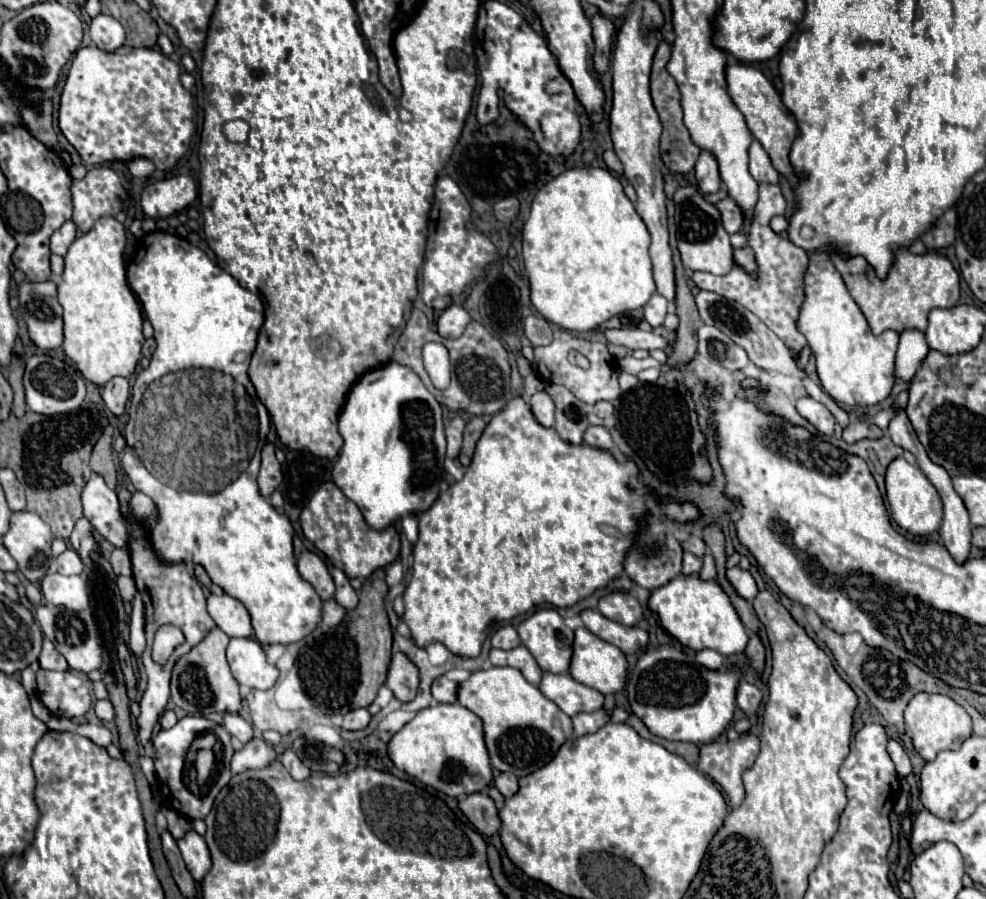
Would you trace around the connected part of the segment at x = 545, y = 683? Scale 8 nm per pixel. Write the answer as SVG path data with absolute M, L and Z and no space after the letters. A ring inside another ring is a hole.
M543 673L539 689L563 713L567 713L571 717L581 711L587 711L587 713L597 711L603 707L603 701L605 701L603 693L575 681L569 673L565 673L565 675Z

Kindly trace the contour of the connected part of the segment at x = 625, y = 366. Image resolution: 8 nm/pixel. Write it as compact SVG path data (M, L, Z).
M623 357L621 361L619 361L619 369L623 371L623 373L633 373L633 375L637 375L639 371L643 371L643 369L649 369L649 367L661 367L661 363L657 361L657 359L653 359L653 357L647 357L647 359L635 359L635 357Z

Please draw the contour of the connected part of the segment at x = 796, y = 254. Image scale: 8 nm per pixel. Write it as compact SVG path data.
M759 183L759 201L755 207L755 221L749 227L747 235L733 235L731 243L733 247L743 247L749 245L755 251L757 265L759 265L759 279L755 281L749 273L745 273L741 267L733 267L731 273L727 275L711 275L697 271L693 273L693 281L699 289L713 291L725 299L737 301L739 305L747 307L751 313L755 313L791 351L799 353L807 341L797 329L797 319L799 319L799 309L803 303L803 275L809 265L809 257L801 247L795 247L791 241L780 234L773 233L769 227L769 219L775 215L785 213L785 199L781 195L781 189L771 183Z

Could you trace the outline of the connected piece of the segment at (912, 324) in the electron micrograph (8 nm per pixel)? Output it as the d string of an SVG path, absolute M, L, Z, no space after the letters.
M899 249L895 255L895 263L887 275L885 281L877 279L875 271L867 265L867 261L863 257L849 257L845 259L843 255L831 255L831 261L835 265L835 269L841 273L851 297L855 299L855 303L859 305L859 309L863 311L873 335L881 335L883 331L891 329L891 331L905 331L905 329L917 329L917 331L925 331L927 329L927 315L931 309L935 307L955 307L959 301L959 275L953 269L951 261L939 253L925 253L925 255L913 255L907 249Z

